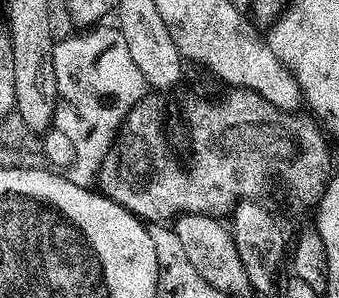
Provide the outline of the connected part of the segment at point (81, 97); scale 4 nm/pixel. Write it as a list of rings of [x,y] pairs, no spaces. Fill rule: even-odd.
[[[107,27],[102,29],[102,35],[91,32],[95,31],[79,31],[61,43],[59,93],[62,101],[53,119],[56,128],[65,131],[74,148],[74,159],[67,176],[71,183],[83,188],[90,188],[96,182],[100,165],[124,118],[147,91],[144,76],[129,57],[128,48],[119,33]],[[83,149],[91,149],[91,153],[83,153]]]

